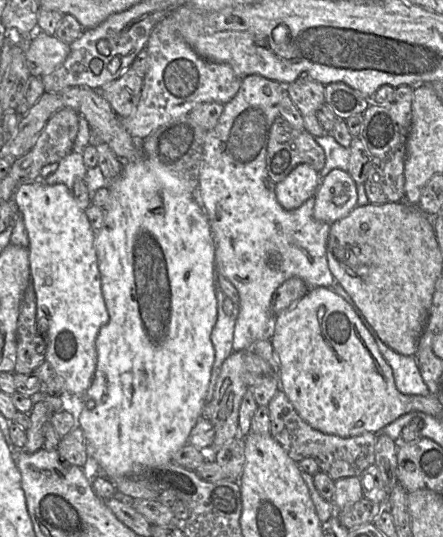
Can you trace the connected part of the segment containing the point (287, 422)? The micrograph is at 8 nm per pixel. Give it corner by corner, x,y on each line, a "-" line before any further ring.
282,390
276,392
269,402
268,408
270,412
270,434
296,463
302,461
304,458
311,457
315,459
320,470
326,473
334,481
344,477
360,477
369,466
375,464
377,434
365,432
358,436
343,438
322,433
312,428
299,416
287,395

